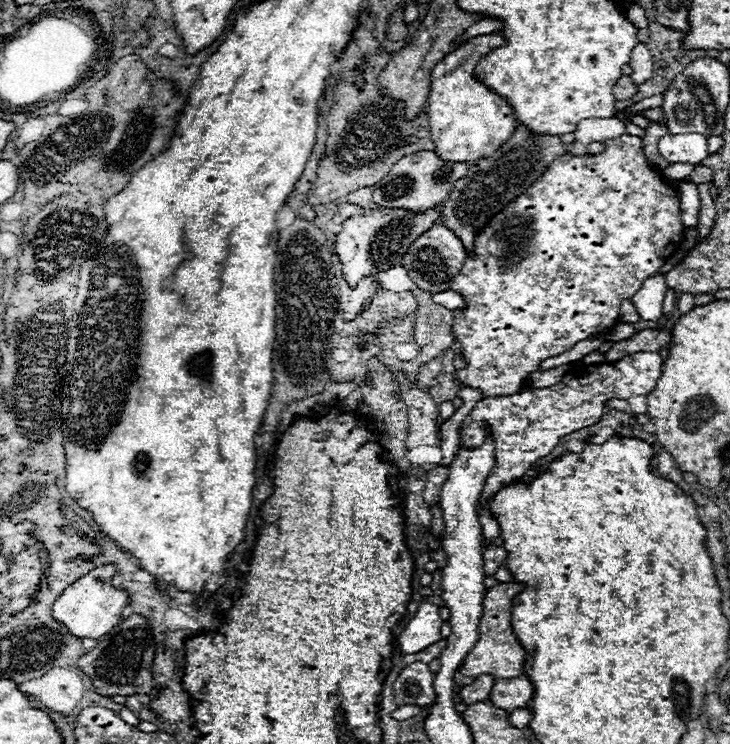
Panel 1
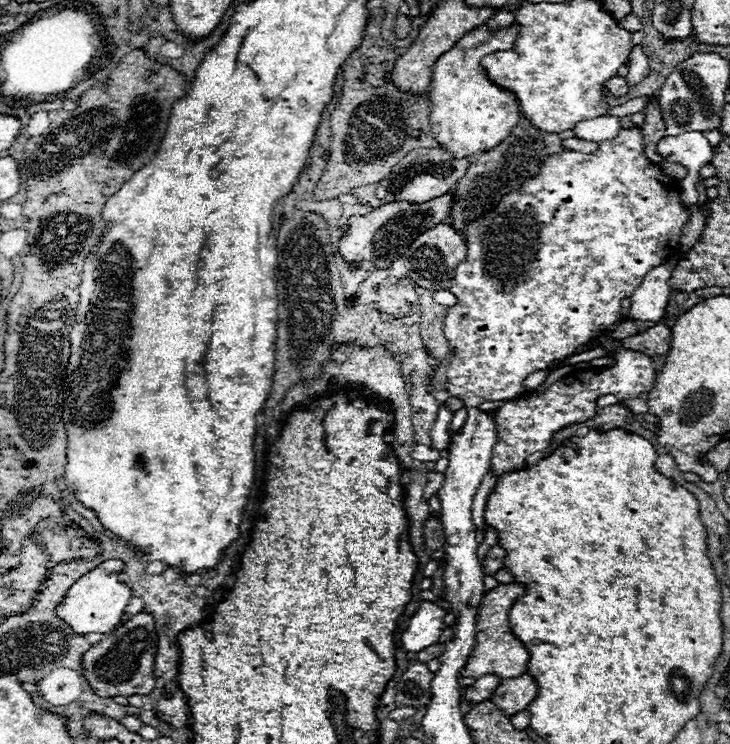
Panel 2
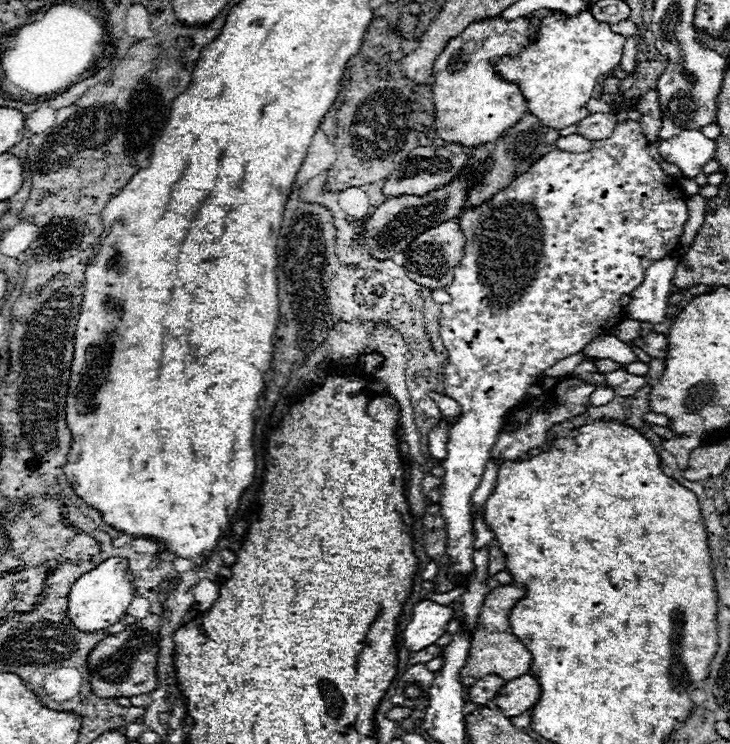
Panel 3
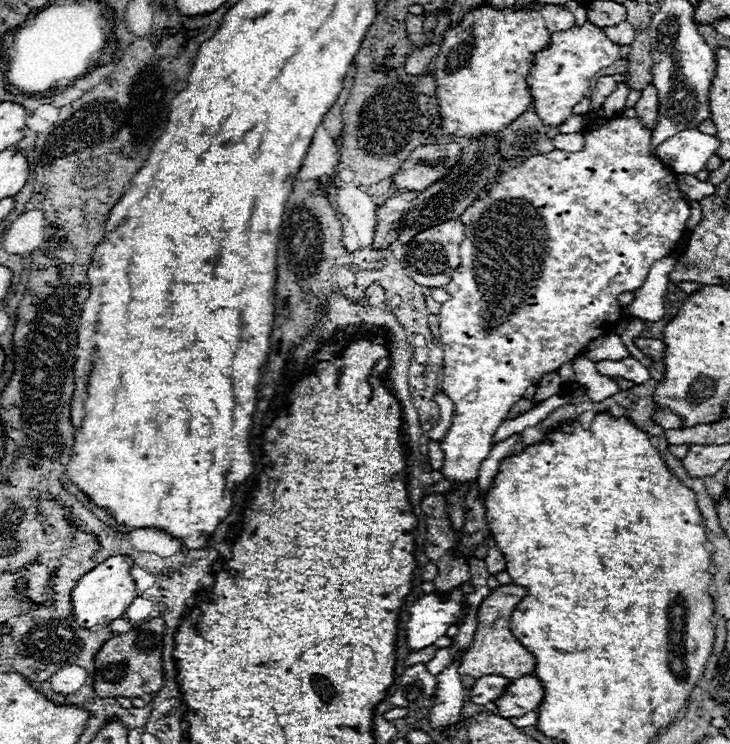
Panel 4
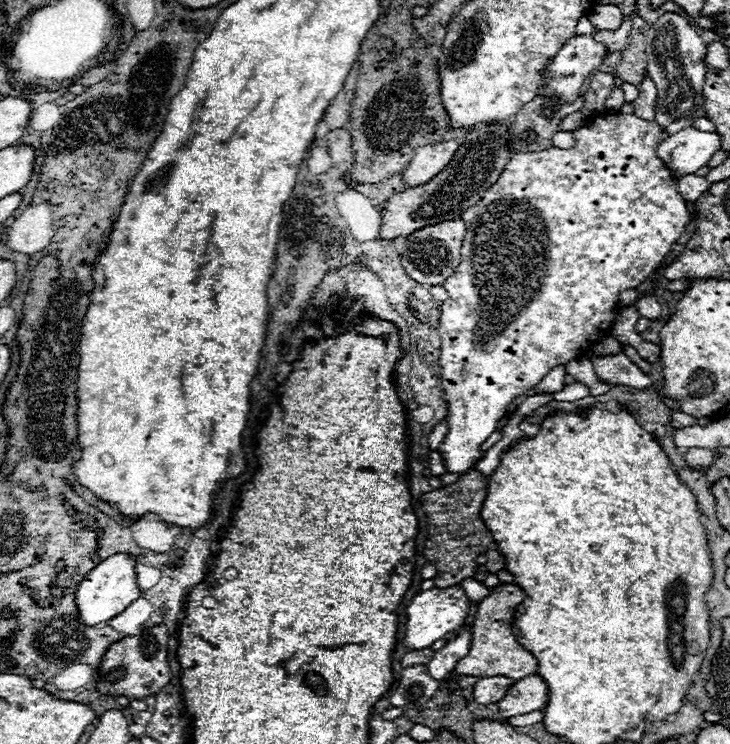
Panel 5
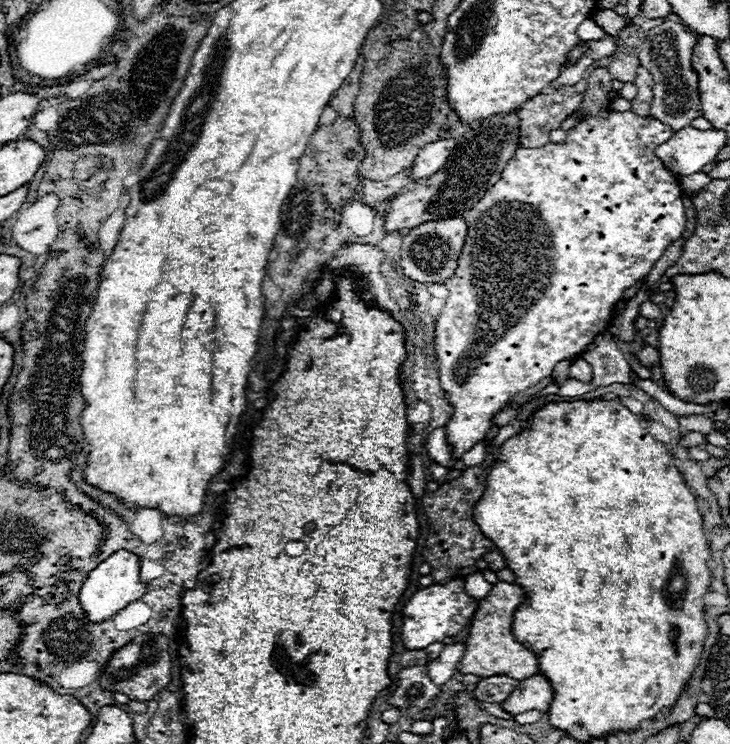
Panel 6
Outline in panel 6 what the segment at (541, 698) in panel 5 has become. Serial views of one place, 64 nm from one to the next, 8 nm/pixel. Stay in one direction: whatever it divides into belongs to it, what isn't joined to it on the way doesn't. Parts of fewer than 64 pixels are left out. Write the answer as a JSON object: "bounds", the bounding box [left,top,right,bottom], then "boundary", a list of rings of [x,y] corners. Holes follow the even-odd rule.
{"bounds":[500,674,552,714],"boundary":[[[536,674],[530,676],[522,682],[518,682],[518,686],[512,690],[512,694],[500,704],[508,714],[522,714],[528,710],[540,710],[546,712],[546,708],[550,708],[550,700],[552,700],[552,686],[550,682]]]}

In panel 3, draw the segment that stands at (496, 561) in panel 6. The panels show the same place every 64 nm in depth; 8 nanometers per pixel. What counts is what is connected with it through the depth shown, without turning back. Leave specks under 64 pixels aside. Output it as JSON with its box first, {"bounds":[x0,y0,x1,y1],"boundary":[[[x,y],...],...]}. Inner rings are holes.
{"bounds":[488,546,504,576],"boundary":[[[492,546],[488,554],[488,574],[494,576],[500,570],[504,570],[504,552],[498,546]]]}

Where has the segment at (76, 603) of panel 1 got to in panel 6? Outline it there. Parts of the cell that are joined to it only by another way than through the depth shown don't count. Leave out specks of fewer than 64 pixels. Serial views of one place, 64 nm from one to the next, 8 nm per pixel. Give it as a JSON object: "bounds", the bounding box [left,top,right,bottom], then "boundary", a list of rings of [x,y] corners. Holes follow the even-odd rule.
{"bounds":[78,550,146,622],"boundary":[[[120,550],[108,556],[104,562],[100,562],[86,578],[86,582],[80,588],[78,600],[82,610],[86,612],[90,622],[104,622],[118,614],[122,608],[126,608],[130,602],[142,598],[146,592],[146,586],[140,584],[140,558],[132,552]]]}

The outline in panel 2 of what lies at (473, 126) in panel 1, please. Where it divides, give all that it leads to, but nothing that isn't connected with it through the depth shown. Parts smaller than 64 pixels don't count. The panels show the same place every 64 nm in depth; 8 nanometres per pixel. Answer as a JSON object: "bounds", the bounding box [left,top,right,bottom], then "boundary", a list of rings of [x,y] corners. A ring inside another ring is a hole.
{"bounds":[430,26,520,158],"boundary":[[[486,26],[470,30],[450,52],[442,54],[432,68],[430,86],[430,126],[434,138],[448,150],[454,158],[468,158],[476,152],[490,152],[520,120],[520,108],[512,92],[492,84],[480,68],[480,60],[492,52],[510,50],[518,36],[518,26],[500,28],[496,34]]]}

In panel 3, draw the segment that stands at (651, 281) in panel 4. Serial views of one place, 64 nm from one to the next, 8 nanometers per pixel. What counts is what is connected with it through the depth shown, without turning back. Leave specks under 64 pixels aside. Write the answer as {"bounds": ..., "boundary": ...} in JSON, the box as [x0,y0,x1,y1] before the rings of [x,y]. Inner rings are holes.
{"bounds":[624,258,676,324],"boundary":[[[676,258],[658,260],[648,268],[642,286],[638,286],[630,296],[632,302],[624,308],[624,318],[660,324],[666,318],[666,306],[672,286],[672,276],[676,270]]]}

